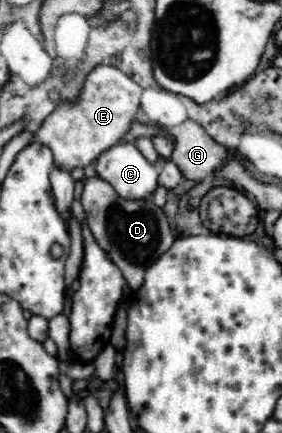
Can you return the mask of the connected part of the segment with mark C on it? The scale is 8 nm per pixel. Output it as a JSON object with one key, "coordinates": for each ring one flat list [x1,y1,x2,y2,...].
{"coordinates":[[120,142,100,154,96,174,104,178,120,198,152,198,158,186,158,172,130,142]]}

